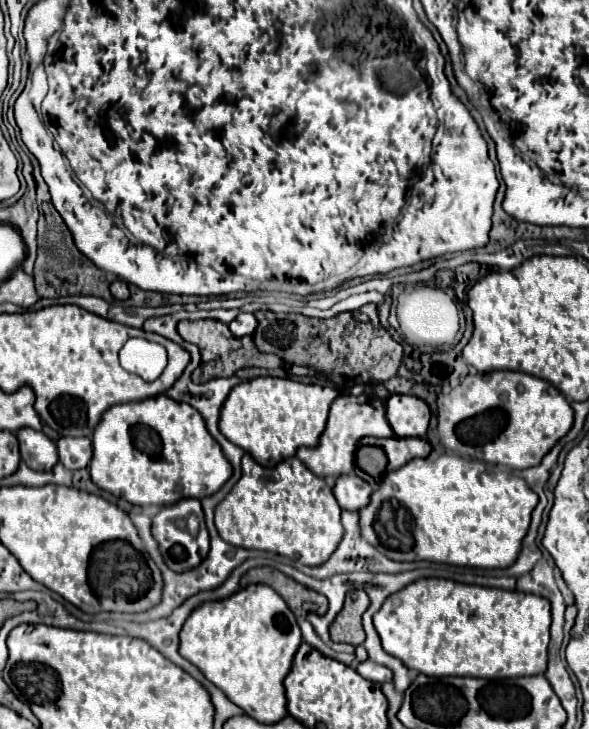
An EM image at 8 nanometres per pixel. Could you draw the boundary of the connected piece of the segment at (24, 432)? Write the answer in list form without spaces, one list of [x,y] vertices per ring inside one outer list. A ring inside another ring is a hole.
[[[22,428],[18,432],[20,442],[20,454],[22,460],[36,470],[52,470],[58,464],[58,452],[56,444],[42,432],[36,432],[32,428]]]

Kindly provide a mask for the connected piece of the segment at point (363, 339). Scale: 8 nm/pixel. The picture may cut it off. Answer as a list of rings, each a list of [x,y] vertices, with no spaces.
[[[366,304],[360,310],[344,312],[330,320],[306,318],[302,314],[276,314],[270,310],[260,310],[254,316],[258,320],[254,342],[260,352],[276,354],[288,364],[316,368],[318,374],[328,376],[340,390],[352,386],[356,380],[360,384],[386,382],[396,376],[402,364],[402,346],[382,328],[376,304]]]

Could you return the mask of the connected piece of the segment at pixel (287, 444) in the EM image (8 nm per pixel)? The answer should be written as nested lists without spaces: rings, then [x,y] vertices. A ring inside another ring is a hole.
[[[254,378],[238,384],[226,398],[220,416],[222,434],[246,450],[260,466],[274,468],[284,458],[296,454],[300,446],[314,448],[326,428],[328,410],[338,390],[300,384],[286,378]]]

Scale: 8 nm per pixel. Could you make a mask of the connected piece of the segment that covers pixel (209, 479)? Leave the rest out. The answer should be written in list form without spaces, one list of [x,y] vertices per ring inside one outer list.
[[[164,394],[112,406],[94,430],[92,448],[92,482],[136,506],[168,506],[184,498],[200,500],[218,492],[232,476],[232,466],[210,436],[204,418],[192,406]]]

